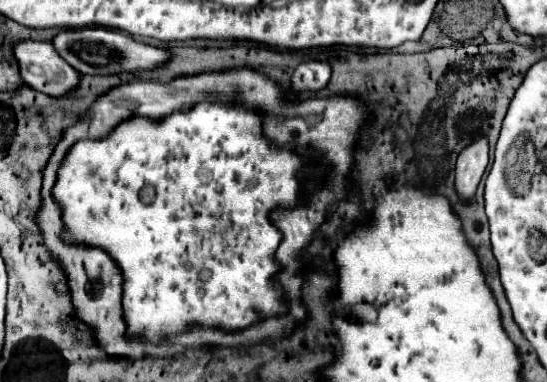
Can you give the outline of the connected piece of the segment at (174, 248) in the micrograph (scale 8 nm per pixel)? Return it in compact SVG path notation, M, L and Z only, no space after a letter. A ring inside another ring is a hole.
M199 104L191 108L185 114L173 114L167 120L151 122L147 118L131 118L121 122L105 140L83 140L77 142L69 154L65 156L59 172L57 172L57 184L53 188L55 200L63 208L63 224L65 224L65 240L89 244L89 246L101 246L115 258L115 262L123 270L123 312L127 320L127 330L131 334L145 334L151 342L159 342L167 334L175 334L185 330L191 322L203 322L207 326L221 326L225 330L245 328L259 316L277 316L285 312L281 288L273 282L273 276L279 272L279 266L273 260L273 252L277 250L281 242L281 234L275 226L271 226L267 214L275 206L293 206L297 202L297 180L295 172L307 162L307 158L301 158L297 154L285 152L263 138L261 134L261 114L247 112L237 104ZM145 190L151 190L151 200L145 198ZM197 305L203 305L201 316L197 318Z

